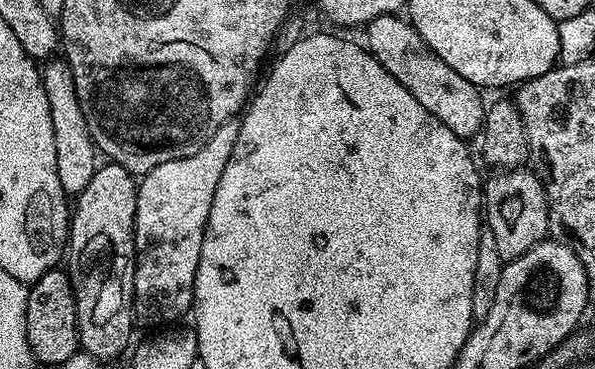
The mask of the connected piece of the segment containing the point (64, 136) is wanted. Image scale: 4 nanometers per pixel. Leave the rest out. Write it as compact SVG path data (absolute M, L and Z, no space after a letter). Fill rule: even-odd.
M63 59L45 60L40 78L46 91L46 103L50 103L50 119L54 122L58 180L65 194L75 195L83 191L90 179L94 179L94 171L98 168L98 150L90 135L90 127L86 127L86 115L82 115L82 103L78 103L78 91L74 91L74 75L70 75L68 62Z

